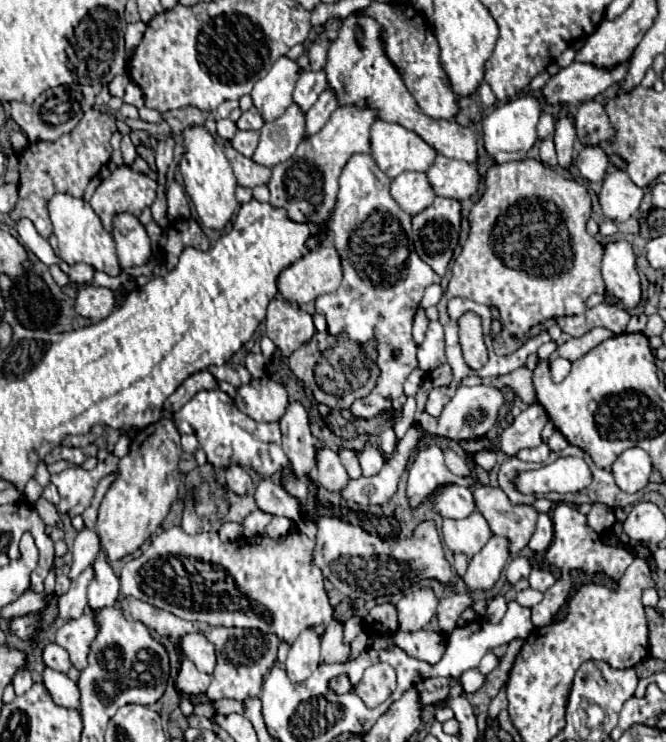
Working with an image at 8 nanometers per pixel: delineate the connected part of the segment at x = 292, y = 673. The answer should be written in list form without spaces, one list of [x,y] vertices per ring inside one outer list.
[[[305,629],[291,645],[289,657],[285,661],[287,675],[291,681],[305,681],[321,663],[321,635],[315,629]]]

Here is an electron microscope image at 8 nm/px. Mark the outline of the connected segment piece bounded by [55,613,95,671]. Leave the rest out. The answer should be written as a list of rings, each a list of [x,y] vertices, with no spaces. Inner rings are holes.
[[[83,613],[83,617],[67,621],[63,627],[57,629],[55,635],[55,643],[69,653],[73,667],[77,667],[79,671],[83,669],[83,665],[87,665],[87,649],[93,639],[95,639],[95,621],[91,613]]]

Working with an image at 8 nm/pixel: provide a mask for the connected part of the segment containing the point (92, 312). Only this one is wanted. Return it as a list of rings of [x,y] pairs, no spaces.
[[[87,285],[79,291],[75,299],[75,309],[79,315],[89,319],[105,319],[115,305],[115,293],[107,287],[95,287]]]

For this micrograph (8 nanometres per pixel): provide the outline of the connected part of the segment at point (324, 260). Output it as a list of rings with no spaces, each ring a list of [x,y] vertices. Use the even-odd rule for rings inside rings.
[[[333,243],[301,257],[279,275],[279,293],[291,303],[309,303],[319,295],[333,293],[343,279],[343,267]]]

